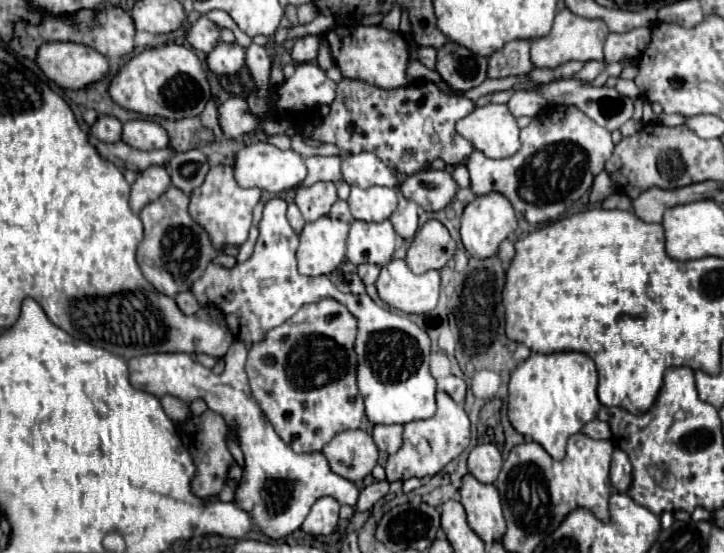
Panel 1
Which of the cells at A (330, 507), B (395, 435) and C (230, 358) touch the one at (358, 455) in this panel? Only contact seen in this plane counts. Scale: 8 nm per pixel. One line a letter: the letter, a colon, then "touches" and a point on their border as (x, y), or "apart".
A: apart
B: touches (374, 442)
C: touches (334, 472)

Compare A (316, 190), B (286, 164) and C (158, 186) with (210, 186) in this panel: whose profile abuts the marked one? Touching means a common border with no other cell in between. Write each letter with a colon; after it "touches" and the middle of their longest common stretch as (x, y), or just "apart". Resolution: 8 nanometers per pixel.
A: apart
B: touches (241, 185)
C: apart

